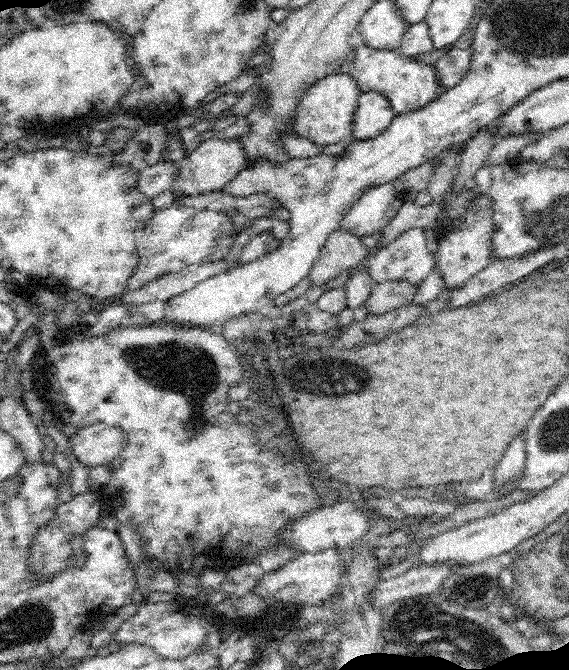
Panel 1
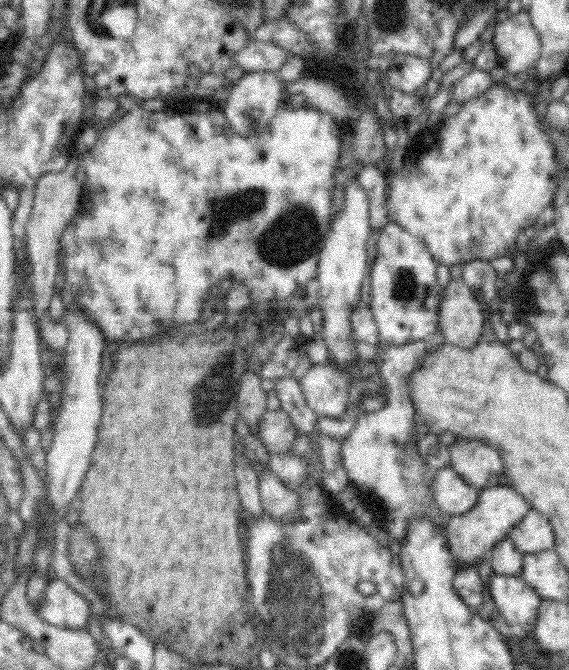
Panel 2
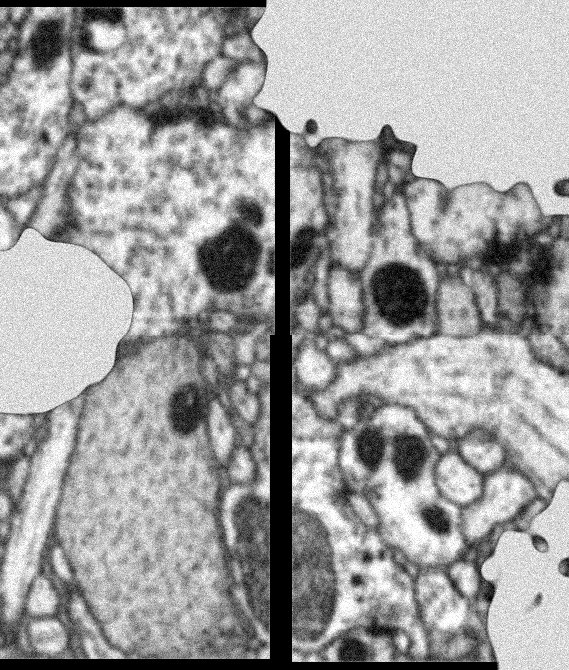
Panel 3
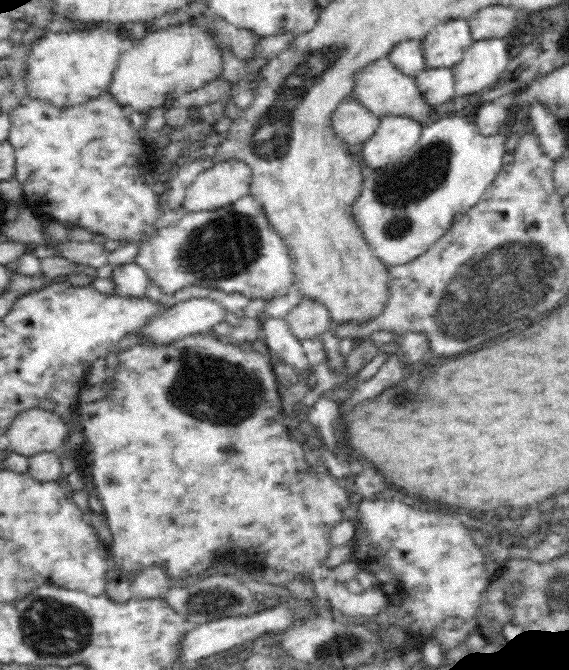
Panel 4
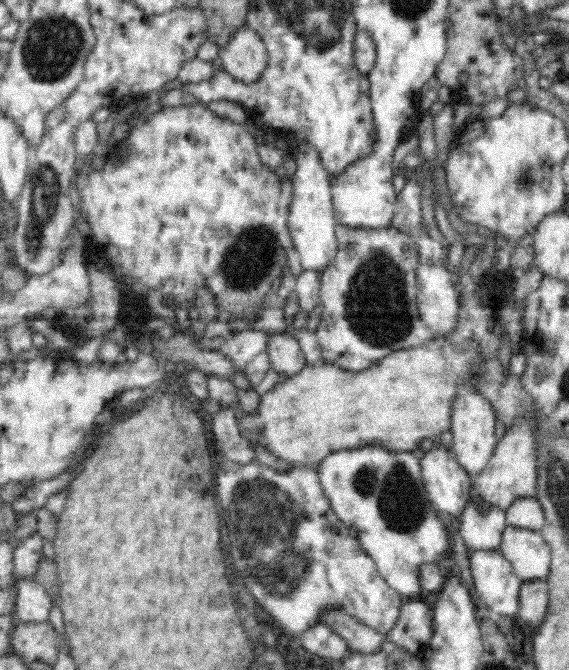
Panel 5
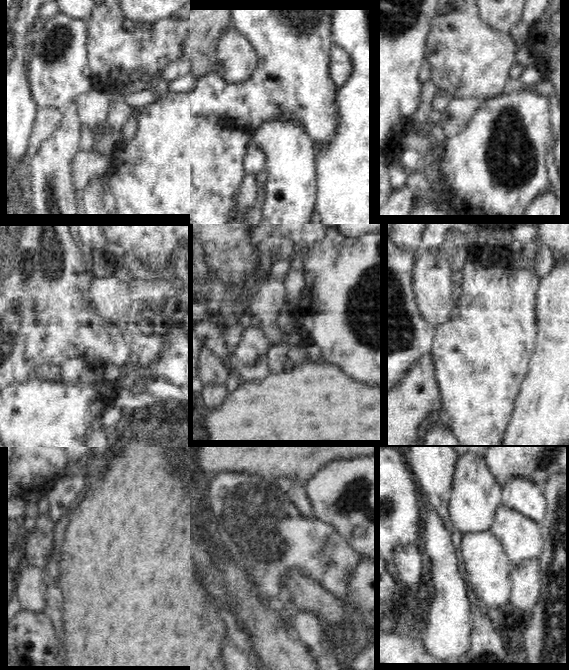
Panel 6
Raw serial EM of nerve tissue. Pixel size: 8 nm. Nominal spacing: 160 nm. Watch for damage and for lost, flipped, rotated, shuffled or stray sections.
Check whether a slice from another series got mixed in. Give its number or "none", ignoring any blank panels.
none

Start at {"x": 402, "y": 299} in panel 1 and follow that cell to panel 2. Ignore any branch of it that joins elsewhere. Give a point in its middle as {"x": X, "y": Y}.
{"x": 278, "y": 435}

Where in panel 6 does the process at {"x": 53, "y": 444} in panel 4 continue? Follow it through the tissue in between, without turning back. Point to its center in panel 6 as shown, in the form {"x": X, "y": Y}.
{"x": 235, "y": 58}

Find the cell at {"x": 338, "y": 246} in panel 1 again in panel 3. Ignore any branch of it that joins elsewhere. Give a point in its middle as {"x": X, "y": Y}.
{"x": 315, "y": 369}

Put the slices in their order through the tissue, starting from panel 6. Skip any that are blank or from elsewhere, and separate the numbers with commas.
6, 5, 4, 3, 2, 1

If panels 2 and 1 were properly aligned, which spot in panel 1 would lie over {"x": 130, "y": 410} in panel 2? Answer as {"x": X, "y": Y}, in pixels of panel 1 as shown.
{"x": 410, "y": 452}

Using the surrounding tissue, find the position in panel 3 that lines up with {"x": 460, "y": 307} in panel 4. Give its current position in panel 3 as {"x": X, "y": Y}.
{"x": 255, "y": 500}

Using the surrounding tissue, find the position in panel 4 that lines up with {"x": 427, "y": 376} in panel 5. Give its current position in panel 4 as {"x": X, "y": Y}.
{"x": 291, "y": 187}

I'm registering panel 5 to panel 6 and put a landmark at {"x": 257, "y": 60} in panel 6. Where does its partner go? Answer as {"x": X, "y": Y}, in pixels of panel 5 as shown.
{"x": 268, "y": 51}

